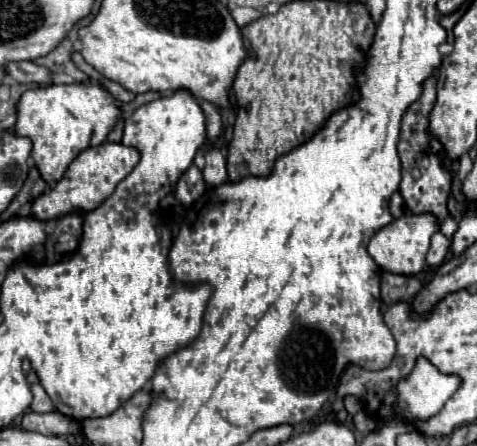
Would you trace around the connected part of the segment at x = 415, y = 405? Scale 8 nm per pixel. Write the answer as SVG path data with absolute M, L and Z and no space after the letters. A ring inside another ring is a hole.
M419 359L413 373L399 381L399 395L411 397L409 419L433 417L459 387L459 377L439 373L427 359Z

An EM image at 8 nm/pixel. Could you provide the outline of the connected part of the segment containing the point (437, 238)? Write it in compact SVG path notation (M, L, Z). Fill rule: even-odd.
M437 231L437 233L431 237L431 249L429 249L429 253L427 253L427 263L429 263L431 267L439 267L439 265L445 261L449 247L451 247L451 241Z

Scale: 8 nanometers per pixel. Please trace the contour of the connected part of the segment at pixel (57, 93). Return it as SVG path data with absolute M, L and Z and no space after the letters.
M99 83L49 85L23 93L17 109L15 133L33 141L37 169L41 177L53 185L63 177L79 153L101 145L119 119L121 107L117 107L117 99Z

